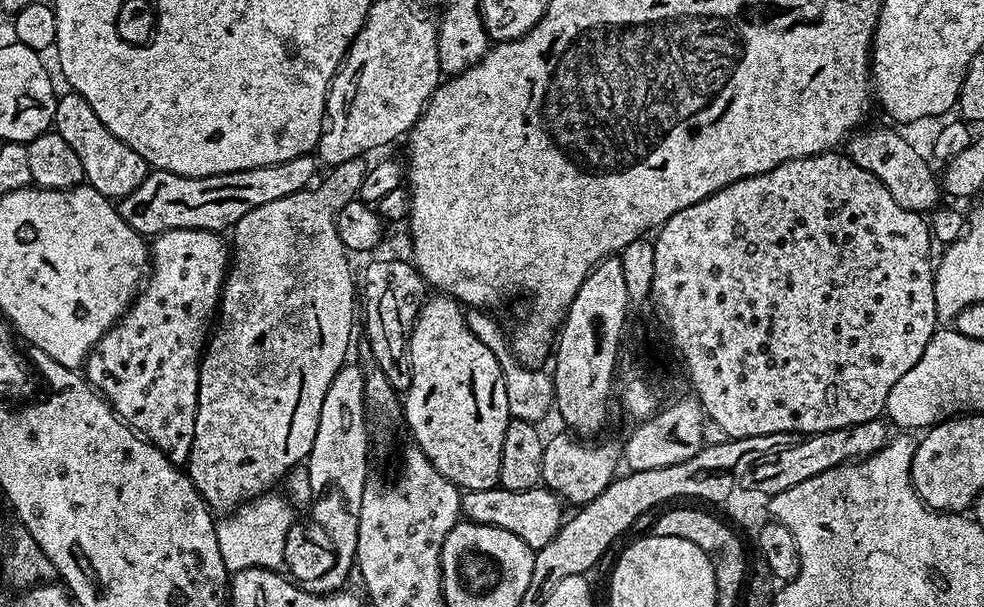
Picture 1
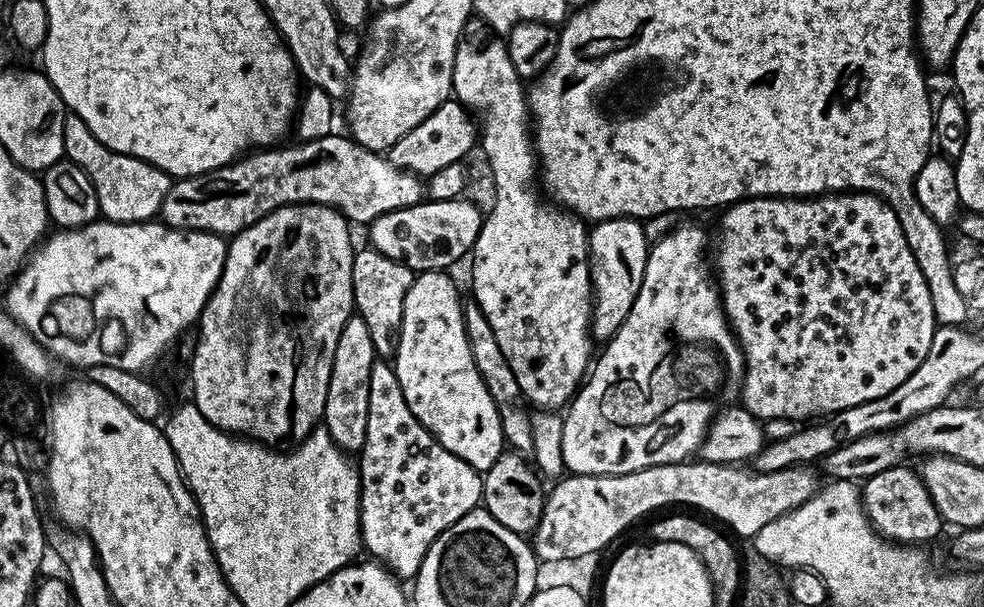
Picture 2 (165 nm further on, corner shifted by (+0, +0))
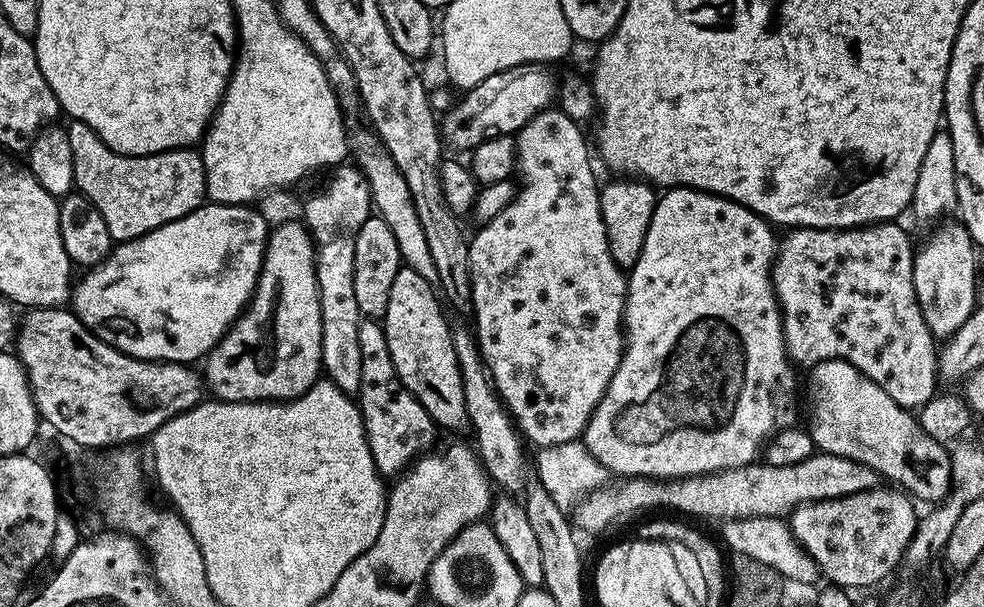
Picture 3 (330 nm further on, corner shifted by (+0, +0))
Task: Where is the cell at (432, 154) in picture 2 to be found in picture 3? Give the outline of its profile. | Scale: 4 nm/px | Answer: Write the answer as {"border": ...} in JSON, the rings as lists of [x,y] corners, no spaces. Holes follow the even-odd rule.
{"border":[[[523,64],[510,70],[502,70],[498,74],[490,74],[478,86],[467,89],[461,100],[457,99],[452,107],[447,109],[442,116],[442,140],[445,145],[452,148],[477,148],[482,142],[499,136],[515,136],[521,128],[525,128],[535,116],[546,109],[557,99],[558,80],[551,76],[549,69],[535,64]]]}

